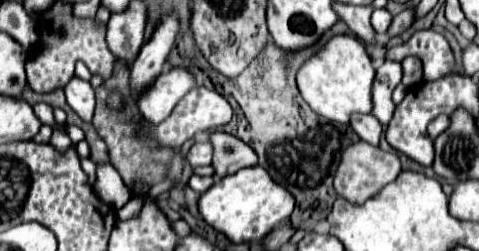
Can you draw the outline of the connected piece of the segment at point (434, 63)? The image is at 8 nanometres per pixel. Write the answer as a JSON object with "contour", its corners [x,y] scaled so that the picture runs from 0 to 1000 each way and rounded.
{"contour":[[[902,116],[868,124],[848,171],[814,187],[802,235],[839,243],[852,219],[873,227],[881,243],[885,259],[881,315],[885,323],[923,315],[948,283],[948,211],[935,163],[927,163],[927,147]]]}

